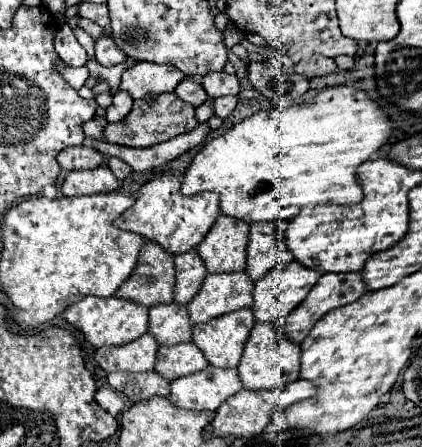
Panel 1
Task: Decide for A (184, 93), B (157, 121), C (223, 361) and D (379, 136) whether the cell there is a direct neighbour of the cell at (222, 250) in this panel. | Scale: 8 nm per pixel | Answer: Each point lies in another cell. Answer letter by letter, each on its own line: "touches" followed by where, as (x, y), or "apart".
A: apart
B: apart
C: apart
D: touches (235, 218)

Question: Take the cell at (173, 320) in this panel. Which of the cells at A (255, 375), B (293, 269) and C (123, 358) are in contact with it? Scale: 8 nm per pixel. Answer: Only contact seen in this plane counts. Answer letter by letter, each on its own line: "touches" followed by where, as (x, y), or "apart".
A: apart
B: apart
C: touches (154, 338)

